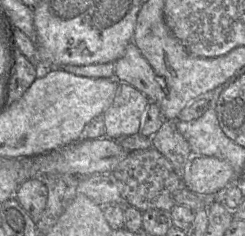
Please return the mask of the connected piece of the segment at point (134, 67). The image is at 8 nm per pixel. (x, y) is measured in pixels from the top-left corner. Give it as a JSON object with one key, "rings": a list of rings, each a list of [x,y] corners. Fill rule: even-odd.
{"rings":[[[133,42],[114,62],[114,79],[118,83],[127,83],[133,86],[142,92],[150,102],[159,104],[166,96],[164,83],[158,78]]]}

